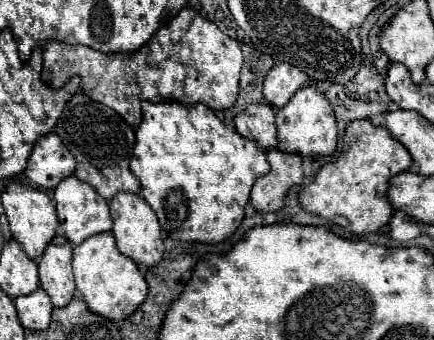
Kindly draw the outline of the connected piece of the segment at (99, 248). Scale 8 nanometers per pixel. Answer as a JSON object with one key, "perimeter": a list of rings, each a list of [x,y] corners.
{"perimeter":[[[111,232],[91,236],[83,244],[75,246],[73,250],[73,274],[77,292],[87,302],[87,308],[93,314],[99,314],[103,318],[111,318],[113,322],[129,318],[139,304],[143,304],[147,296],[147,282],[143,274],[139,272],[137,264],[123,256],[117,250],[115,238]]]}

